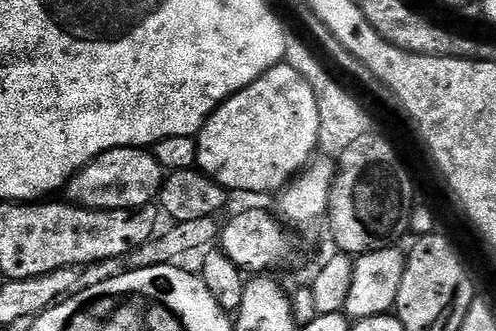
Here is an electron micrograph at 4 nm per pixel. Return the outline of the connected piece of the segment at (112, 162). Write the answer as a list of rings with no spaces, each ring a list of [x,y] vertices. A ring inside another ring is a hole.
[[[140,146],[115,148],[91,160],[85,168],[72,175],[66,185],[67,199],[82,208],[98,210],[126,210],[145,208],[160,195],[160,187],[166,179],[164,167],[151,151]]]

